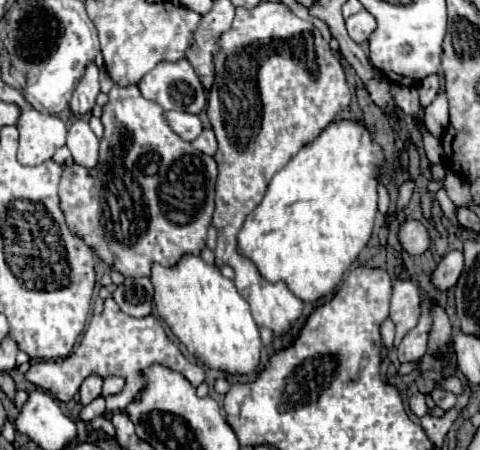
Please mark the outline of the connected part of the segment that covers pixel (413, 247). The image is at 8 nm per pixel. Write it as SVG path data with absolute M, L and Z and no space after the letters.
M405 221L401 225L401 231L399 231L399 239L401 239L401 245L407 253L411 255L421 255L429 249L429 243L431 243L431 237L429 237L429 229L427 225L423 225L421 221Z

